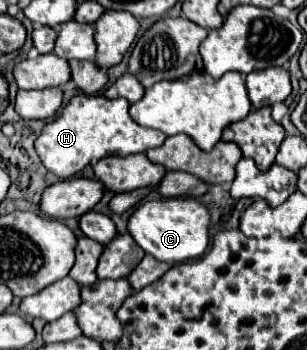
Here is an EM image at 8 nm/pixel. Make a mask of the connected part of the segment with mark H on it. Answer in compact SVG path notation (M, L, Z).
M78 93L62 109L62 115L46 123L34 147L42 165L60 179L68 179L86 165L108 155L134 155L152 147L160 147L166 139L162 131L140 127L128 115L130 103L126 99L106 99L104 95Z

